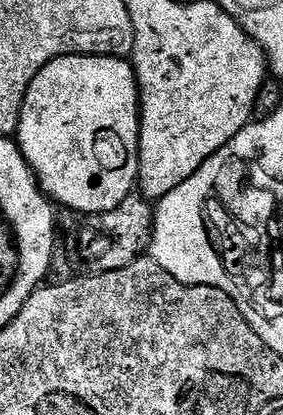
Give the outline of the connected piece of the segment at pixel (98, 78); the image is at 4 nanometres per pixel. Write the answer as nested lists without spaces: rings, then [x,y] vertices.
[[[66,54],[55,58],[37,76],[33,76],[33,84],[25,92],[23,107],[19,113],[19,129],[17,131],[19,150],[25,156],[25,160],[31,165],[31,171],[35,174],[39,188],[51,199],[52,203],[60,207],[74,210],[76,215],[92,214],[98,216],[117,208],[117,204],[130,196],[136,189],[139,167],[139,86],[135,83],[135,67],[123,56],[109,54]]]

